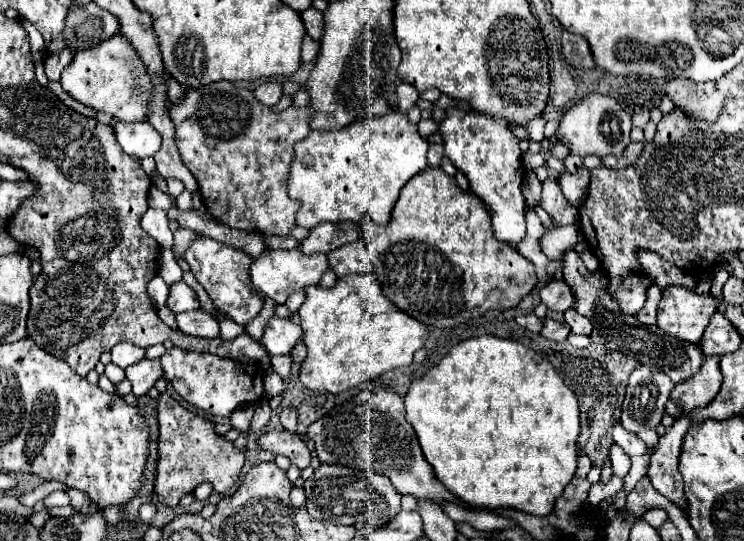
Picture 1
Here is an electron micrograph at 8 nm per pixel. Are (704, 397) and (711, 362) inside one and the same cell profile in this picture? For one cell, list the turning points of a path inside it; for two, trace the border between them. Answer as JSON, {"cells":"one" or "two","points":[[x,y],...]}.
{"cells":"one","points":[[712,380]]}

